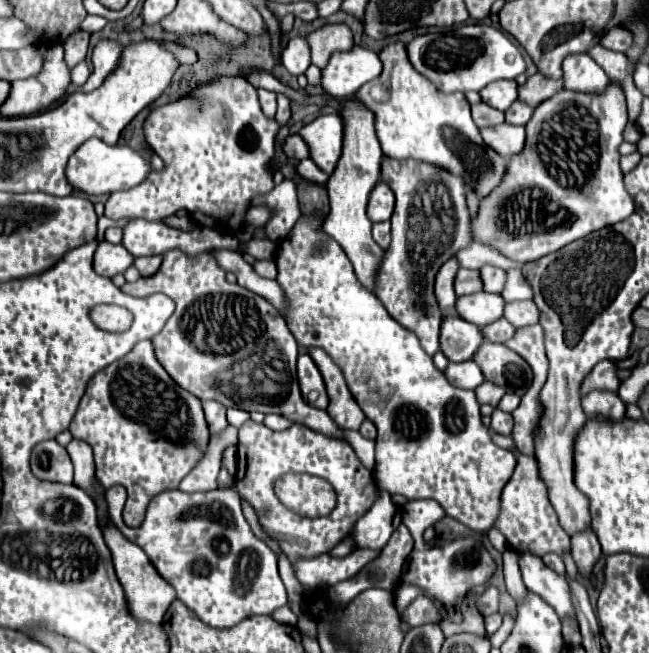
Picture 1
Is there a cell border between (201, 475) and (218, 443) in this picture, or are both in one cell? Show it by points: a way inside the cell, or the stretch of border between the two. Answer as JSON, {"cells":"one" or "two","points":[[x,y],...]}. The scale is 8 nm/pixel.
{"cells":"one","points":[[213,461]]}

